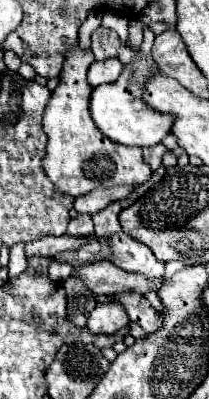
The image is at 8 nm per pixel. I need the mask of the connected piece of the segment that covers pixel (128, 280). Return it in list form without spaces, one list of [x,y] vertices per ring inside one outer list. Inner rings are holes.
[[[98,261],[76,267],[76,275],[92,293],[138,291],[144,295],[146,291],[158,289],[158,285],[162,285],[162,281],[146,281],[146,277],[128,273],[110,261]]]

